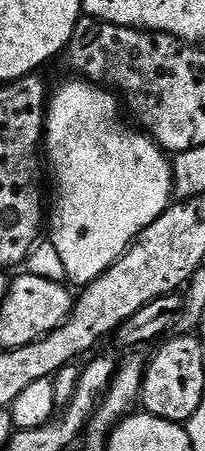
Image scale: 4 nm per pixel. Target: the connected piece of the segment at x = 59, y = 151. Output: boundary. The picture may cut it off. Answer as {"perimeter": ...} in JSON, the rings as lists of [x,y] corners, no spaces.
{"perimeter":[[[71,77],[68,83],[61,84],[56,91],[54,88],[47,100],[47,118],[43,128],[41,147],[45,152],[46,166],[47,163],[51,166],[51,183],[55,186],[55,196],[52,199],[50,196],[49,199],[49,231],[51,227],[49,242],[53,245],[53,249],[57,249],[61,262],[65,264],[66,282],[79,289],[97,281],[97,277],[101,277],[101,273],[109,270],[130,249],[137,236],[145,229],[149,229],[149,225],[153,225],[153,221],[157,221],[157,217],[161,217],[161,213],[165,213],[165,209],[173,203],[173,163],[168,152],[152,141],[150,135],[136,129],[130,122],[123,123],[122,114],[124,115],[124,112],[121,110],[120,100],[108,88],[88,83],[82,77]]]}

